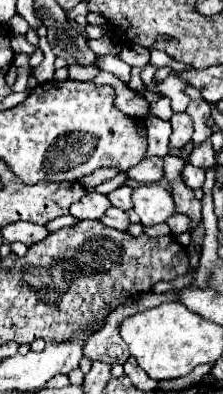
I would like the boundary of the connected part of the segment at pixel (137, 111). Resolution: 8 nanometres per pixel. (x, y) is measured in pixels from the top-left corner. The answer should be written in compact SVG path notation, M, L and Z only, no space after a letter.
M101 71L92 82L96 86L112 86L116 97L114 105L123 113L135 118L145 118L149 113L149 102L112 73Z

